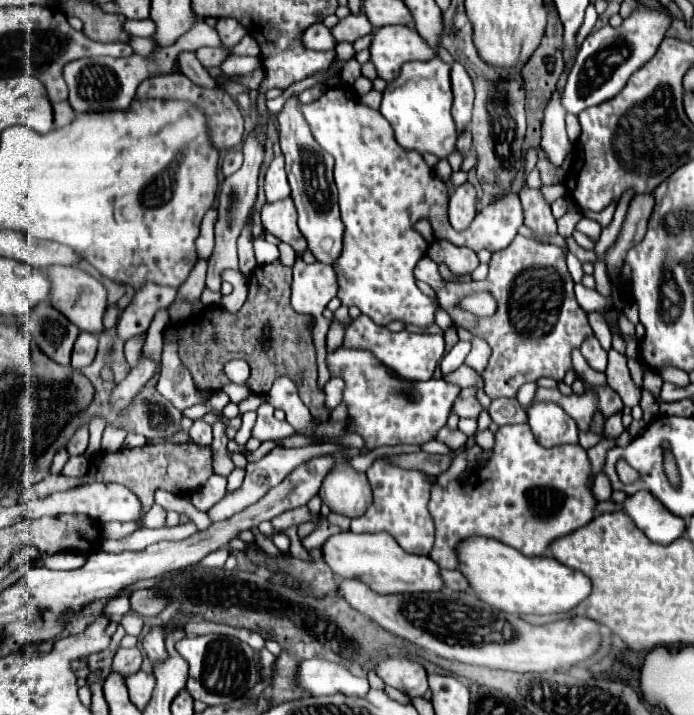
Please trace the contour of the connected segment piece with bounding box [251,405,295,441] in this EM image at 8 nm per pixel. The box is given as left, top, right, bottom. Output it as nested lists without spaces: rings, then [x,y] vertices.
[[[259,405],[257,409],[257,421],[255,427],[251,429],[251,437],[259,441],[267,439],[279,439],[279,437],[291,437],[295,429],[287,421],[277,421],[273,417],[273,407],[271,405]]]

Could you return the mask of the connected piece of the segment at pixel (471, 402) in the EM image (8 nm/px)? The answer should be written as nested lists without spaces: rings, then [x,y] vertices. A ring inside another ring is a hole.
[[[469,397],[469,399],[457,399],[455,405],[453,405],[453,411],[455,411],[459,417],[479,419],[479,413],[483,411],[483,407],[479,405],[479,401],[477,401],[475,397]]]

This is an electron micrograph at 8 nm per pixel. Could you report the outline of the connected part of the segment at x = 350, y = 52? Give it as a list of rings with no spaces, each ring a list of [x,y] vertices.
[[[339,43],[337,45],[337,49],[335,49],[335,53],[337,53],[337,57],[335,57],[335,61],[349,61],[349,59],[353,59],[353,55],[355,55],[355,49],[353,49],[353,45],[351,43]]]

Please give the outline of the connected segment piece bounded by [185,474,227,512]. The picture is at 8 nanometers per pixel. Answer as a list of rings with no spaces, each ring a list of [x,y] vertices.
[[[213,474],[207,483],[199,490],[185,497],[199,511],[207,512],[217,501],[220,501],[227,492],[227,478]]]

